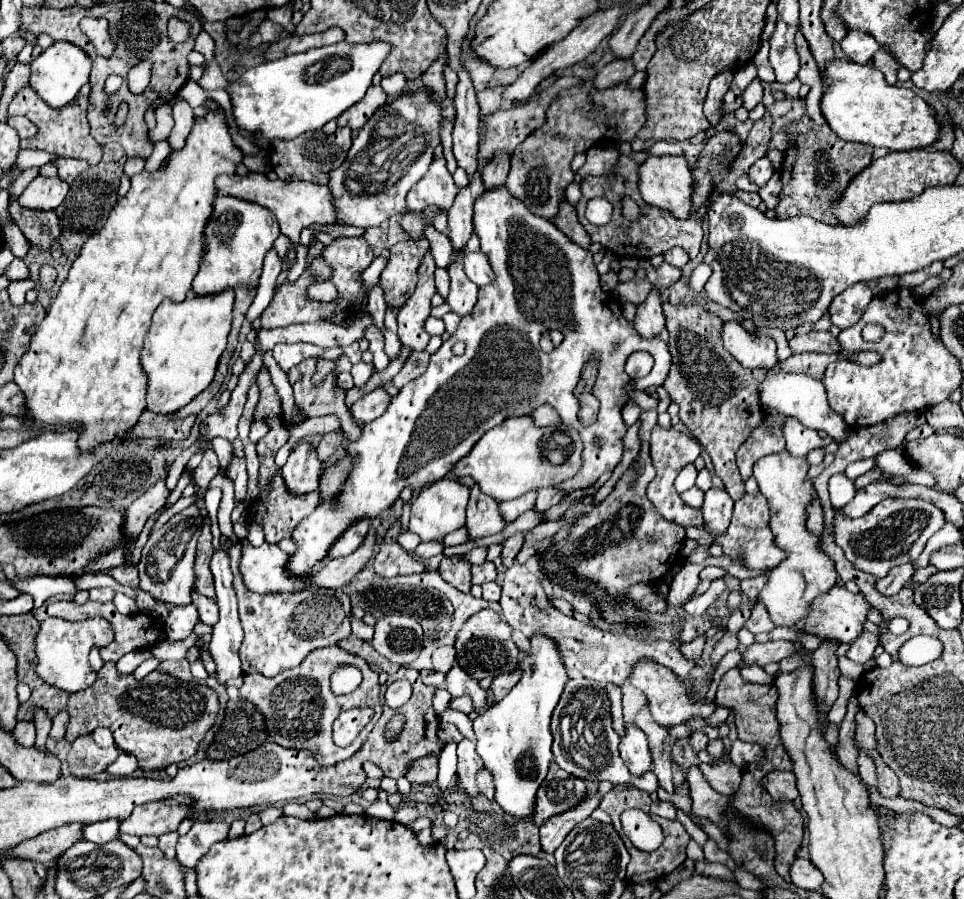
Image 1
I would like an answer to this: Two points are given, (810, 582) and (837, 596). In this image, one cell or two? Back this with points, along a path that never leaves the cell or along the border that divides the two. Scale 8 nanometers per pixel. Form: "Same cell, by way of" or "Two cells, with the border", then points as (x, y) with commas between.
Two cells, with the border (794, 629), (795, 624), (808, 615), (812, 601), (815, 601), (816, 597), (827, 593), (835, 586)

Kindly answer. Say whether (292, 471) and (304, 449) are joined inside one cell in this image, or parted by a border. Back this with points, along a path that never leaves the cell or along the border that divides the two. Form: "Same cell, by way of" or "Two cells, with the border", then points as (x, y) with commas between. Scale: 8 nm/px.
Same cell, by way of (302, 462)

